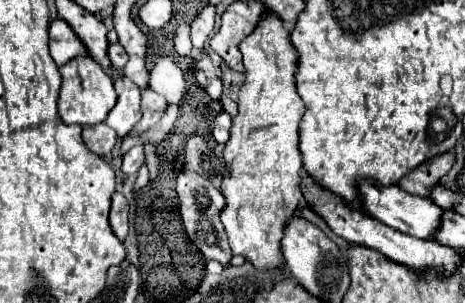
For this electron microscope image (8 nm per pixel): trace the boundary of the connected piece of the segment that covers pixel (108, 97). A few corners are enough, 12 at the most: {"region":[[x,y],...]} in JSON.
{"region":[[90,56],[60,68],[62,122],[104,122],[118,98]]}

